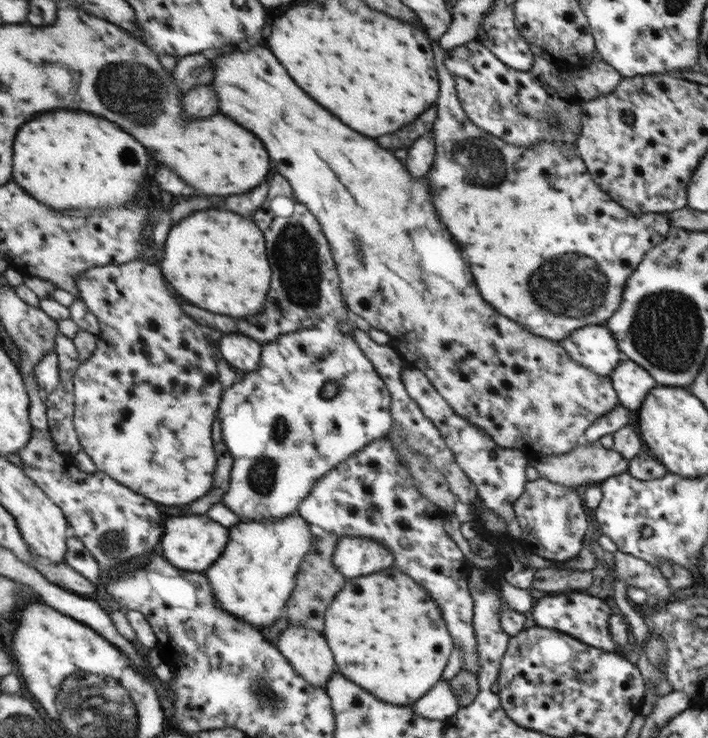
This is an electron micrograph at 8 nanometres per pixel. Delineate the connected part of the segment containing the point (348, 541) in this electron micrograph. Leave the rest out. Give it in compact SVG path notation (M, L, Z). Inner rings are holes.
M362 536L339 537L333 552L333 565L345 578L372 574L393 564L394 557L389 548Z

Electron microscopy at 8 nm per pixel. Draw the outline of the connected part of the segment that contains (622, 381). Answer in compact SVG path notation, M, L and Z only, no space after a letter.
M622 358L620 366L609 376L618 400L631 411L638 411L644 398L656 387L654 377L636 362Z

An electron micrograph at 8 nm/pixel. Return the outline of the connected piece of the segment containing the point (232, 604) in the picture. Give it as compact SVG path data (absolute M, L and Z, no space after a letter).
M298 511L286 518L250 520L248 524L240 524L234 528L234 540L230 542L230 548L226 550L226 556L210 568L210 580L214 580L213 587L218 594L218 604L224 610L231 612L235 617L253 624L256 628L264 629L270 626L285 613L286 603L290 593L296 584L296 573L310 556L315 548L315 536L309 522L301 517Z

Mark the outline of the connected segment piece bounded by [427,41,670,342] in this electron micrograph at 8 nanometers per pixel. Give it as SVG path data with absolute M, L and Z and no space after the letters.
M434 41L433 49L436 53L437 68L440 70L440 98L436 102L436 123L432 128L437 144L437 154L435 154L431 170L427 172L429 188L433 198L438 196L438 212L442 212L442 220L446 220L446 224L450 224L450 228L452 228L450 232L454 232L454 240L458 240L458 244L462 244L462 252L466 252L466 260L470 260L470 264L474 264L474 276L478 276L478 288L482 288L482 292L486 292L486 300L490 300L490 304L494 304L493 307L499 313L510 317L510 320L517 321L519 325L522 325L522 328L528 329L528 332L534 333L537 337L546 337L546 340L562 342L576 330L587 325L608 324L611 316L618 310L622 302L623 290L629 276L637 270L644 254L667 238L670 231L669 217L664 213L635 215L630 212L630 209L618 204L618 201L603 191L594 180L594 176L590 174L587 164L579 155L579 150L574 143L563 143L560 139L555 141L544 139L533 147L523 147L511 145L478 128L466 117L464 103L457 96L456 80L445 67L446 50L436 41Z

